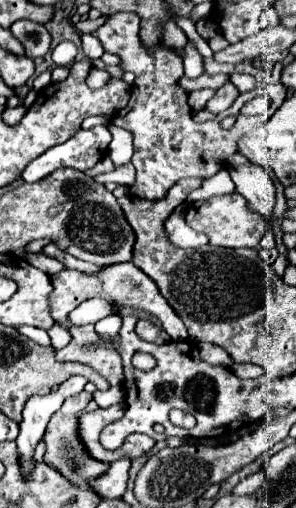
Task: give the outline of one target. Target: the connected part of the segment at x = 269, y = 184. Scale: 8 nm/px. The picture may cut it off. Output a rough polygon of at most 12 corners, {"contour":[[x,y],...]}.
{"contour":[[255,164],[229,166],[251,212],[267,220],[263,248],[275,248],[271,176]]}

